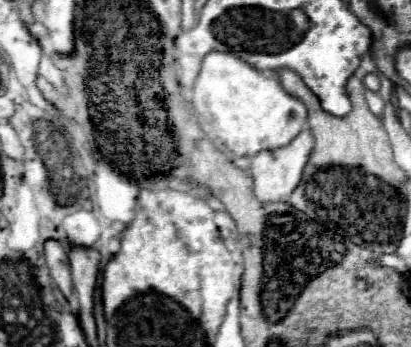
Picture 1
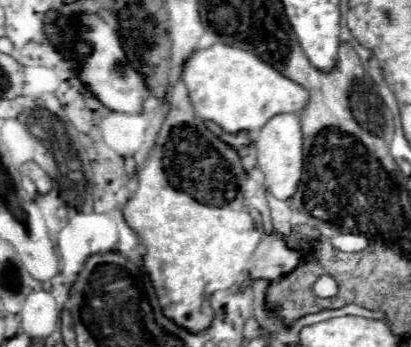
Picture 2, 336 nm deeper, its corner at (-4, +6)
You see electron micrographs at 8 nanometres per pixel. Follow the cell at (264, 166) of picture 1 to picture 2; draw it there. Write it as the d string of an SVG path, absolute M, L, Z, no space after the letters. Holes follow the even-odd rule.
M283 112L283 114L275 114L269 122L265 122L265 126L255 128L259 130L259 136L255 140L257 146L257 162L259 168L265 174L265 182L269 192L275 198L291 198L297 190L297 184L301 180L303 174L305 155L301 150L301 112Z

